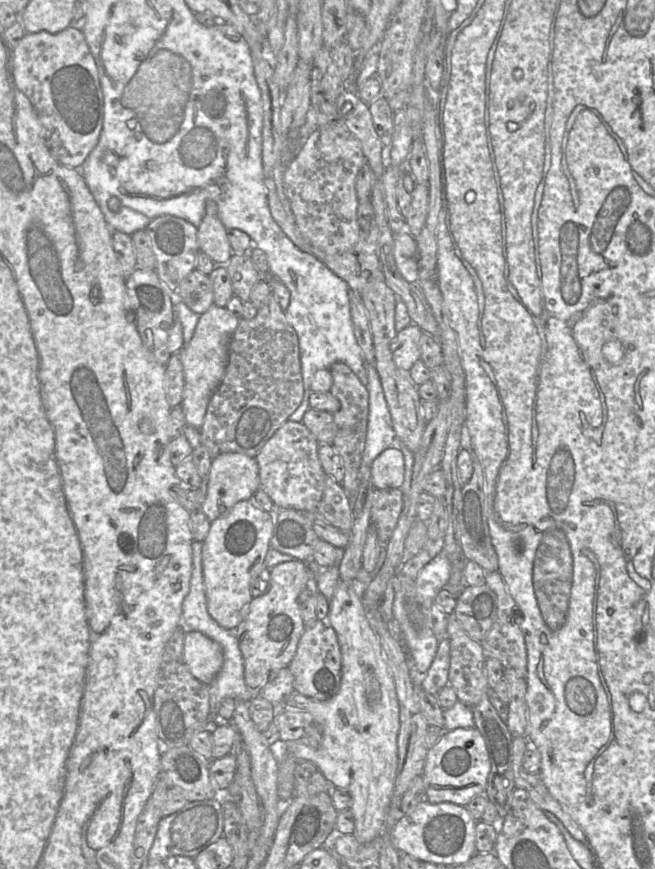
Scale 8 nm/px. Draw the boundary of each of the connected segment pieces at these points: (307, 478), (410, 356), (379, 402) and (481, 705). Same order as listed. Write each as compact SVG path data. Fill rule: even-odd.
M285 422L255 456L259 467L260 487L277 509L314 511L320 503L326 474L318 458L320 443L301 422Z
M415 323L410 324L396 334L391 344L391 353L395 365L404 371L420 360L420 340L423 335L421 328Z
M366 364L366 368L369 414L365 448L359 473L360 483L371 483L370 467L373 460L385 449L390 448L393 440L397 437L375 364Z
M488 695L483 696L476 705L471 706L471 710L473 713L474 727L482 735L491 761L487 787L483 795L485 795L489 802L497 806L500 819L503 821L507 814L507 801L515 788L512 768L512 741L514 735L490 703Z

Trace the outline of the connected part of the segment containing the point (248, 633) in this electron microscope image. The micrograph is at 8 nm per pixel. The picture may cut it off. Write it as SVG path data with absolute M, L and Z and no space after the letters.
M293 559L272 567L267 592L251 600L244 619L233 631L243 657L244 681L249 688L261 689L273 679L276 672L288 667L292 661L306 629L298 597L307 579L308 568L303 561Z

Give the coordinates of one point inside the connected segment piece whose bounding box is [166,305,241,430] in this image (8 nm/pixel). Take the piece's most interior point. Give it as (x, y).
(204, 358)

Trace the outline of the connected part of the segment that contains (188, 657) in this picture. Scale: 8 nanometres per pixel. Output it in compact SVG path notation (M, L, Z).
M186 630L183 660L190 673L205 685L210 685L223 665L223 653L218 643L194 630Z

